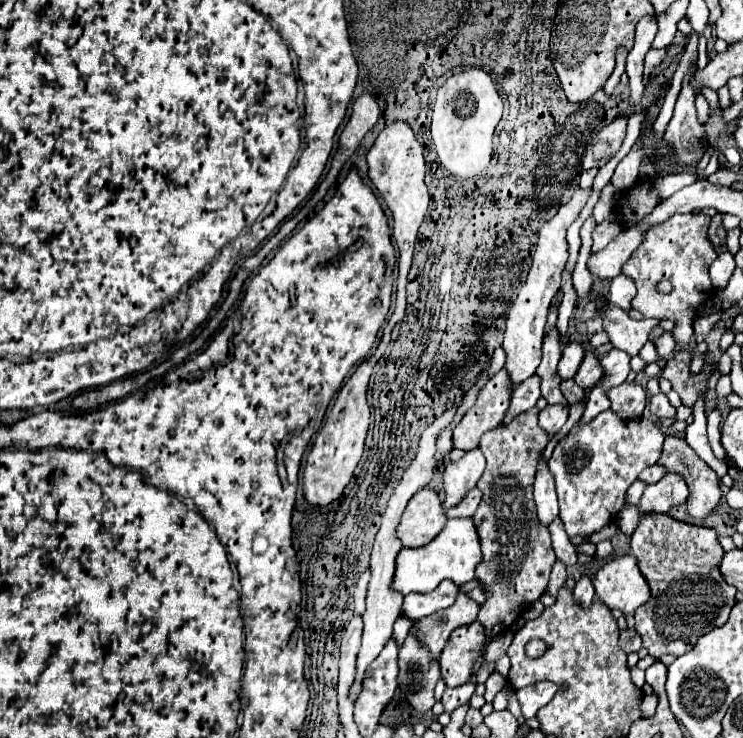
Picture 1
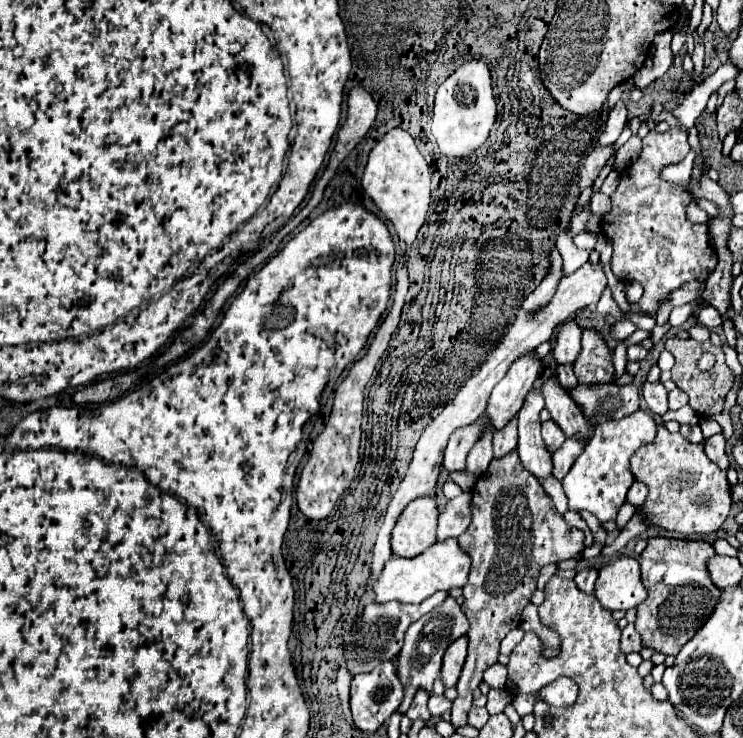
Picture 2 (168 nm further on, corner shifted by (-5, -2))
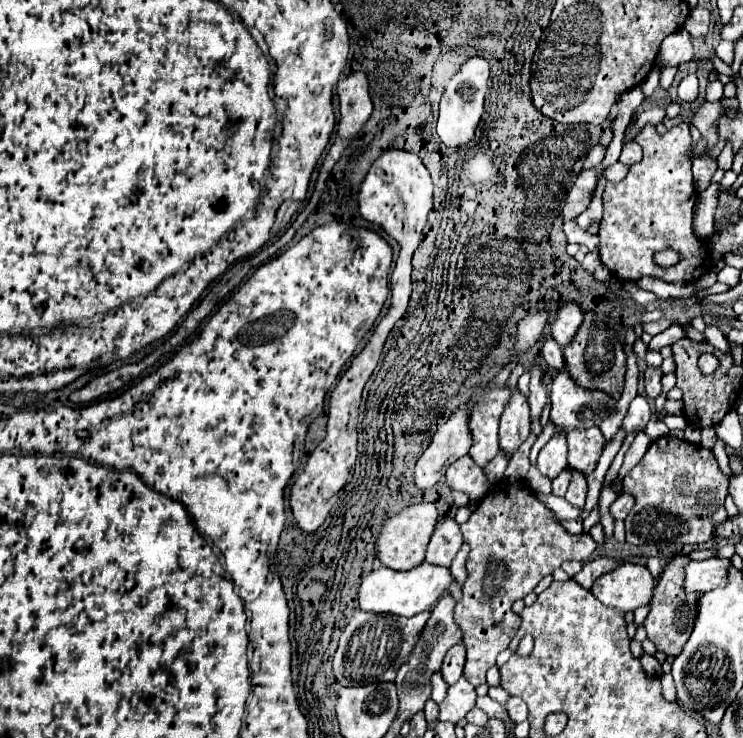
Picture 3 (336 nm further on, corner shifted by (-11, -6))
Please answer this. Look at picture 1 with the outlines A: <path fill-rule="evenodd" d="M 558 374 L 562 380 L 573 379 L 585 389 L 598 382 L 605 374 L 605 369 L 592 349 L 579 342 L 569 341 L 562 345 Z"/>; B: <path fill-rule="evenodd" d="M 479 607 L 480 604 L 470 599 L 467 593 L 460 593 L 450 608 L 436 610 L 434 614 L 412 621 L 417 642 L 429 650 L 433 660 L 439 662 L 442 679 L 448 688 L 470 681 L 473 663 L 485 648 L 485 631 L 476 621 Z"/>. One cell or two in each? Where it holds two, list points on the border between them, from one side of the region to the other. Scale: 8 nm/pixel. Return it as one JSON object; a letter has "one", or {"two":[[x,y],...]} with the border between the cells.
{"A":{"two":[[587,347],[580,366],[572,378]]},"B":{"two":[[475,621],[457,627],[450,634],[437,658],[438,660]]}}

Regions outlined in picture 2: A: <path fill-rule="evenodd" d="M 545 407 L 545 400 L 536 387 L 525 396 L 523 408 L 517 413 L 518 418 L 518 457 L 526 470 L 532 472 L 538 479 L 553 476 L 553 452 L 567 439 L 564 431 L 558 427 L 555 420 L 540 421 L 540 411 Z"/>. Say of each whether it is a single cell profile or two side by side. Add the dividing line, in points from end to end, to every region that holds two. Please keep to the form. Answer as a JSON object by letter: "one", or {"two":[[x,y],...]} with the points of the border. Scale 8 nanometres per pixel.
{"A":{"two":[[542,422],[540,424],[540,435],[545,446],[552,453]]}}

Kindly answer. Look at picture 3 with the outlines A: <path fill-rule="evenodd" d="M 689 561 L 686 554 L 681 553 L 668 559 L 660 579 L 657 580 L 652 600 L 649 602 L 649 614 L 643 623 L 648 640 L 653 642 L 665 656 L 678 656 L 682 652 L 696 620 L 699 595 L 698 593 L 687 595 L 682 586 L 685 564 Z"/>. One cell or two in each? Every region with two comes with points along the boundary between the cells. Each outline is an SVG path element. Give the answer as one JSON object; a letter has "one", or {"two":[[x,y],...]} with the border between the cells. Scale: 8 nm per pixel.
{"A":"one"}

